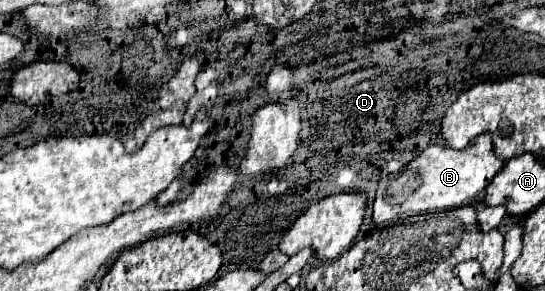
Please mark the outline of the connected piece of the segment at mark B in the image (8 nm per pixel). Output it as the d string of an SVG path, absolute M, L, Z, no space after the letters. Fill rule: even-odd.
M489 133L475 137L463 151L455 151L447 145L429 145L419 157L403 165L397 173L381 179L373 203L373 221L385 223L401 215L419 215L473 203L479 195L483 195L483 191L503 169L503 165L505 161L493 151Z

